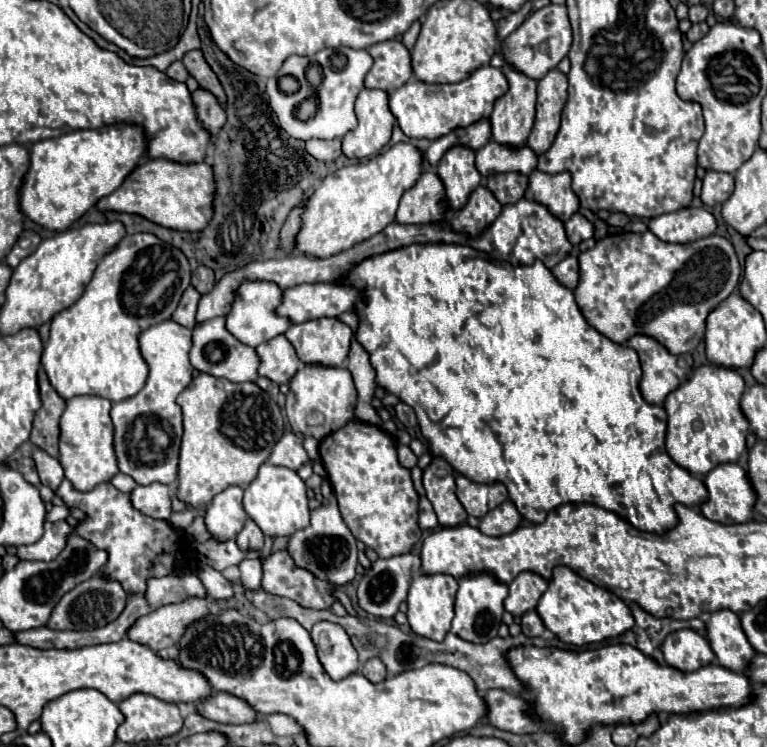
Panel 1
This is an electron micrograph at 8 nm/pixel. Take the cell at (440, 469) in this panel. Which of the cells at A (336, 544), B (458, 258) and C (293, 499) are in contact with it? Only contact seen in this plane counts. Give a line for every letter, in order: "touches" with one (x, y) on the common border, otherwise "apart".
A: apart
B: touches (445, 460)
C: apart

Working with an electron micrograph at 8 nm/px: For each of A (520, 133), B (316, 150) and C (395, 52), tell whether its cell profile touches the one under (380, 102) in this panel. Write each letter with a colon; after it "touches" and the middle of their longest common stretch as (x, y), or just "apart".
A: apart
B: touches (341, 147)
C: touches (377, 88)

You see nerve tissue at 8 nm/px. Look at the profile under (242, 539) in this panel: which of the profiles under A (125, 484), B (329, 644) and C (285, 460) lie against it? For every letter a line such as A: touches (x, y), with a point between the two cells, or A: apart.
A: apart
B: apart
C: apart

